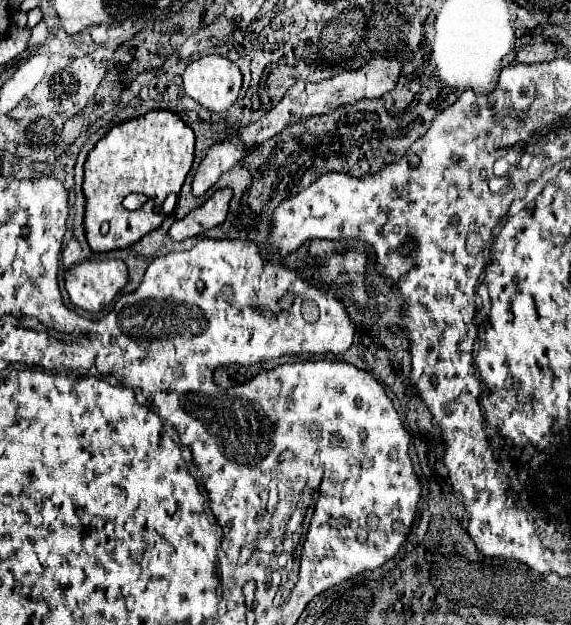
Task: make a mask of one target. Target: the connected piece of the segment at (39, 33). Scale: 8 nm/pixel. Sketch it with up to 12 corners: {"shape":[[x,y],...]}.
{"shape":[[41,21],[31,29],[27,49],[43,45],[47,25]]}

